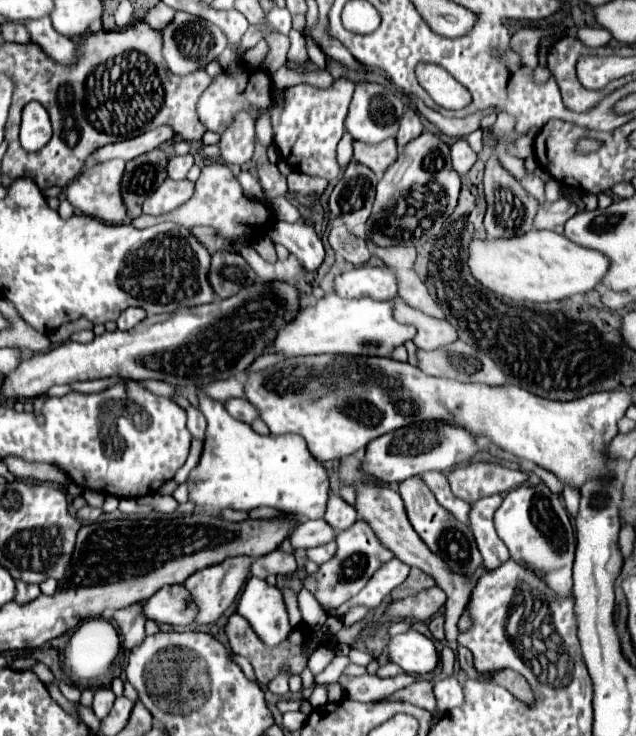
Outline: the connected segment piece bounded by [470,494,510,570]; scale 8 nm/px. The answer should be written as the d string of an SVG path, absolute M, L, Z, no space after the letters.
M494 494L472 504L472 512L470 512L470 528L474 532L478 550L488 570L494 570L496 566L504 564L510 558L508 548L498 538L494 528L494 512L500 508L500 502L502 502L502 496Z

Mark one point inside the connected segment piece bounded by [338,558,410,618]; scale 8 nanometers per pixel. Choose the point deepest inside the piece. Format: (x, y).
(390, 575)

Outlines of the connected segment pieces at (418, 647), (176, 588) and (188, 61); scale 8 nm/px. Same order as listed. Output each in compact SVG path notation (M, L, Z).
M416 630L392 636L388 648L390 648L390 660L396 662L408 674L418 674L418 676L428 674L440 662L434 642Z
M182 584L160 588L146 604L144 612L154 622L168 622L172 626L188 626L196 618L196 606L192 606L192 594Z
M178 12L176 18L172 20L172 24L168 24L168 28L164 30L166 64L174 74L180 74L180 76L186 76L198 68L204 68L208 62L216 60L224 48L228 48L228 40L218 26L204 22L204 20L200 20L192 14L186 14L186 12Z

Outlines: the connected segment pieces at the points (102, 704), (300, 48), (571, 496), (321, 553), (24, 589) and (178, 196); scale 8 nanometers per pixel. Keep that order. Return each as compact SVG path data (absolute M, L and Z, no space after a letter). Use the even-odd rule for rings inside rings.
M98 688L96 694L94 694L94 704L92 704L96 716L104 718L110 712L114 700L116 700L116 696L114 696L114 692L110 688Z
M291 29L289 34L290 52L288 52L288 62L294 64L294 66L306 66L308 62L308 54L306 54L306 42L304 42L304 36L302 32Z
M564 486L564 506L566 506L566 510L570 512L570 516L572 516L572 518L576 518L578 502L580 502L580 494L578 494L574 488Z
M330 542L330 544L324 544L324 546L316 546L316 548L310 548L308 550L308 558L316 564L324 564L328 562L328 558L332 558L332 554L336 554L336 544Z
M16 582L16 602L18 604L26 604L26 602L32 602L34 598L38 598L42 592L40 592L40 586L38 584L26 584L26 582Z
M166 178L160 184L160 188L152 196L146 198L146 202L142 204L142 210L144 210L144 214L152 214L152 216L174 210L176 206L180 206L182 202L186 202L190 198L192 188L194 188L194 182L190 182L188 178L184 178L180 182Z

